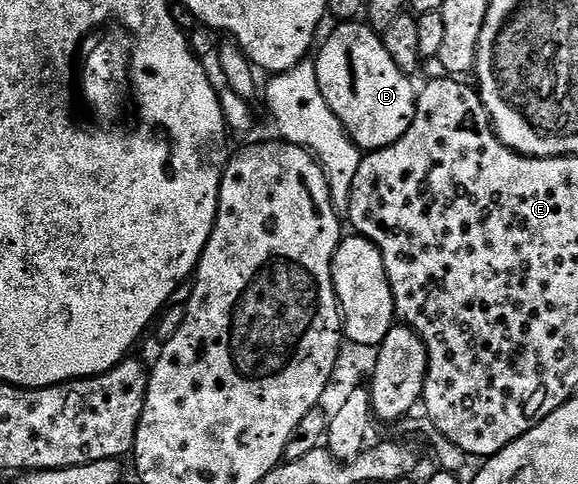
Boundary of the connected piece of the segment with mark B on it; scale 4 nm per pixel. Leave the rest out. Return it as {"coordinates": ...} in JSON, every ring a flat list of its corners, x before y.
{"coordinates":[[357,20,339,23,335,28,337,30,325,40,320,55,314,58,322,96,326,96,326,104,330,104,334,116,342,120,346,132,361,151,385,150,410,128,416,115,417,87,412,87,413,79,402,73,394,60,390,60,390,52,386,52,383,37,371,26]]}

